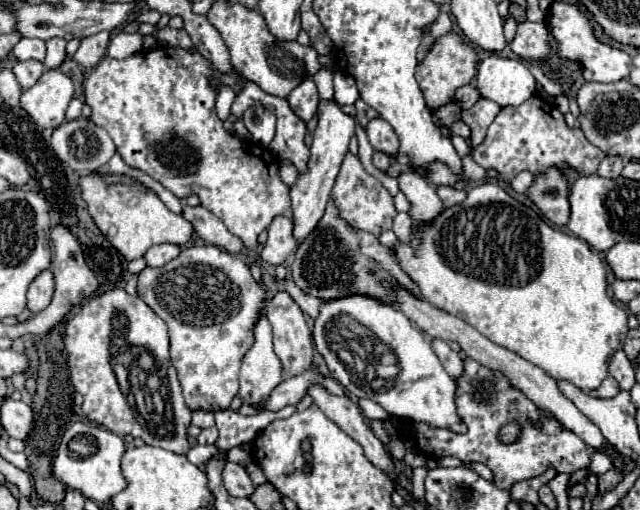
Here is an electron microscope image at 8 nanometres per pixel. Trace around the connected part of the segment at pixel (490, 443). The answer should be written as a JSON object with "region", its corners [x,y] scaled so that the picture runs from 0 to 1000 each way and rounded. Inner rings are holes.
{"region":[[[727,702],[723,706],[723,733],[720,741],[711,745],[714,753],[714,769],[711,769],[711,792],[714,792],[714,812],[720,816],[720,824],[727,827],[730,835],[730,847],[727,851],[708,851],[705,843],[689,843],[689,839],[677,839],[664,827],[642,827],[642,855],[645,855],[645,875],[661,886],[664,894],[680,894],[680,898],[689,898],[692,894],[714,894],[717,902],[723,906],[752,906],[758,914],[764,914],[773,929],[773,949],[780,957],[798,957],[805,945],[814,945],[814,941],[823,941],[823,937],[833,937],[833,933],[842,933],[848,929],[855,918],[867,918],[870,925],[883,925],[883,929],[892,929],[898,922],[914,922],[920,918],[923,910],[923,894],[917,890],[917,871],[902,855],[895,851],[892,843],[880,839],[870,824],[855,824],[842,812],[842,800],[808,761],[798,757],[798,749],[777,725],[767,725],[761,718],[752,718],[748,710],[742,710],[739,702]],[[795,827],[808,827],[814,847],[811,847],[811,859],[808,867],[795,867],[795,871],[786,871],[780,863],[780,843],[795,831]]]}

